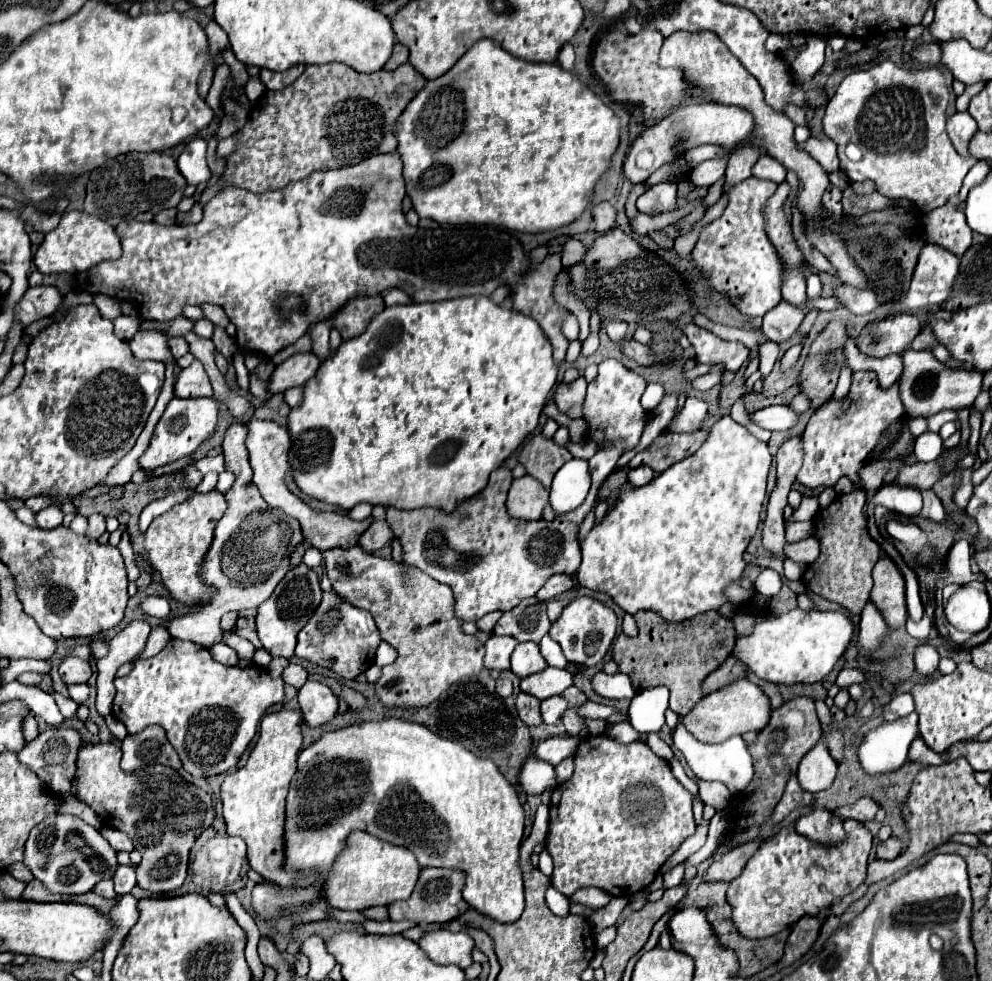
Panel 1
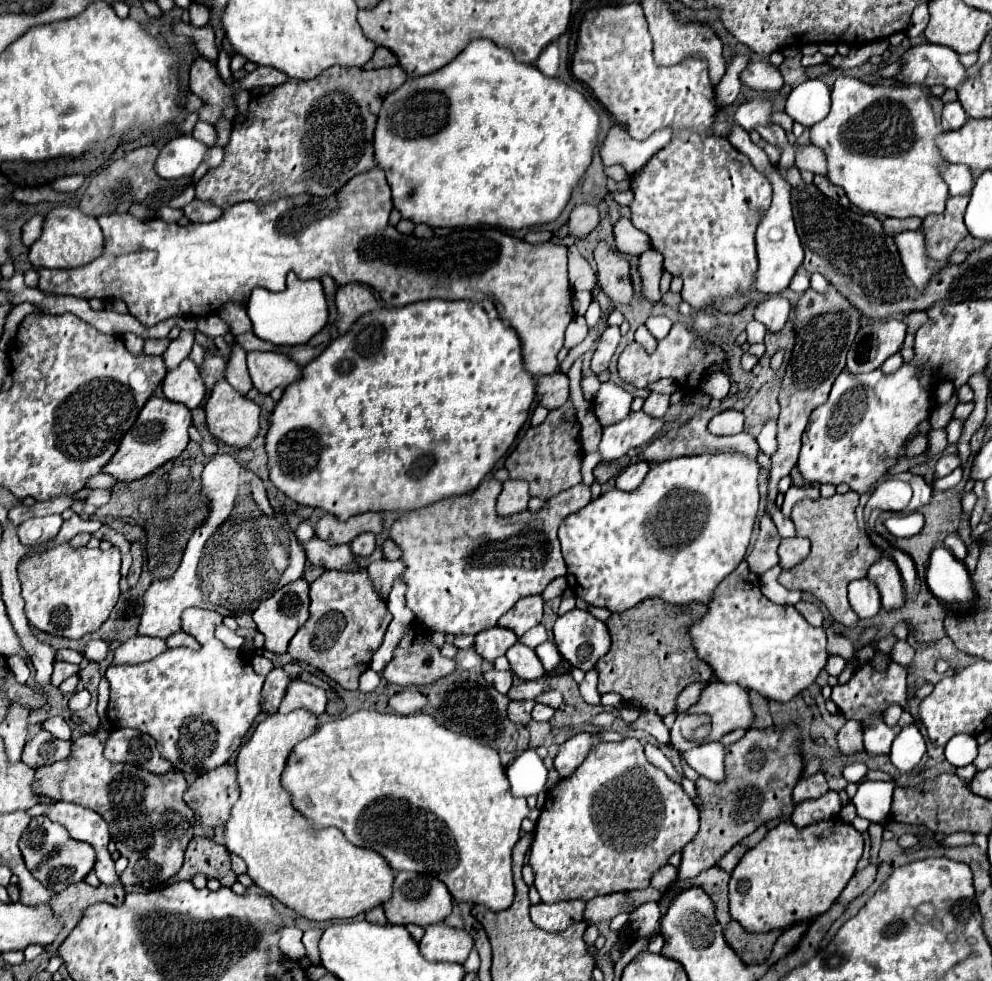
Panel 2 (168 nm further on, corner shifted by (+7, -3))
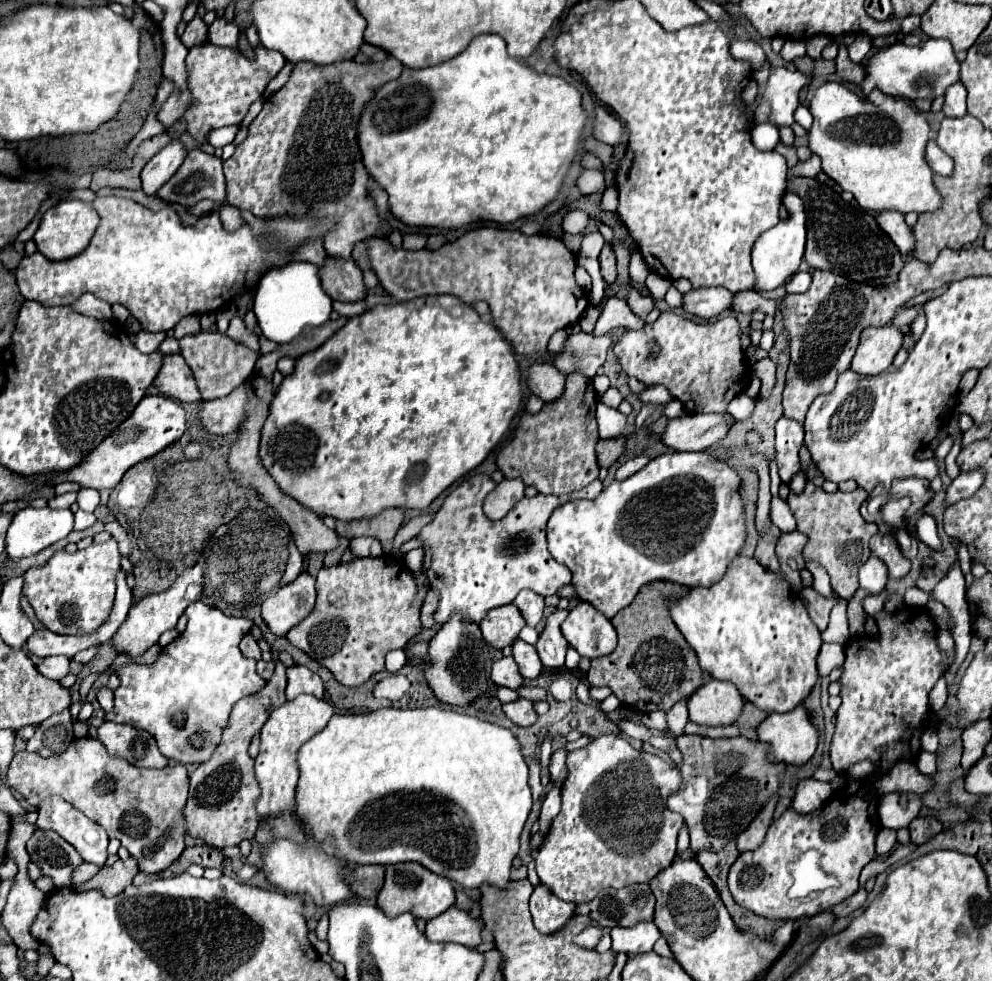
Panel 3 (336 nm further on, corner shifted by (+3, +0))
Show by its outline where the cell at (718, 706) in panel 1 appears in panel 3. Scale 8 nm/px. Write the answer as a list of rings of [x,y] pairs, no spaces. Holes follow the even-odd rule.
[[[711,680],[691,694],[689,720],[697,726],[729,726],[745,706],[737,686],[729,680]]]

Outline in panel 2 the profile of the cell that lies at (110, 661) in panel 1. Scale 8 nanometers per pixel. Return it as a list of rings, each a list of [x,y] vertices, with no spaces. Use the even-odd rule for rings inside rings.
[[[135,635],[127,639],[117,651],[113,663],[143,663],[167,649],[167,643],[163,639],[153,639],[153,637],[141,637]]]

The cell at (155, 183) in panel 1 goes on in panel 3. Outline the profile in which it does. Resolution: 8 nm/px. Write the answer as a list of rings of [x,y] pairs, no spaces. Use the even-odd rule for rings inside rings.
[[[191,150],[185,164],[165,182],[157,196],[171,204],[191,206],[199,200],[225,200],[225,178],[221,172],[221,158],[209,156],[201,150]]]

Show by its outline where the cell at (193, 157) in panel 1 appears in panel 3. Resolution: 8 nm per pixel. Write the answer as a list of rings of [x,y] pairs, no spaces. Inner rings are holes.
[[[171,140],[161,152],[157,152],[141,170],[143,192],[155,194],[157,188],[161,188],[161,184],[165,184],[165,180],[177,172],[187,154],[189,152],[181,140]]]

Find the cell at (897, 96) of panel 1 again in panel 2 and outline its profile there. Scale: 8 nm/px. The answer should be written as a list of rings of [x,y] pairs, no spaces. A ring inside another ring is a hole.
[[[839,77],[831,89],[829,115],[811,127],[811,143],[823,149],[827,157],[827,179],[841,187],[849,201],[863,213],[885,217],[919,217],[943,213],[949,189],[941,179],[939,167],[947,161],[941,157],[935,137],[939,127],[929,105],[929,95],[919,85],[867,85],[853,77]]]

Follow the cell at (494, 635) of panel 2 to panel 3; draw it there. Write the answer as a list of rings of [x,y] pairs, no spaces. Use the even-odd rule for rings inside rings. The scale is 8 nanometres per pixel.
[[[509,604],[505,608],[493,608],[493,612],[489,612],[489,616],[485,616],[485,620],[481,620],[479,626],[485,642],[491,648],[501,650],[517,640],[519,630],[525,626],[525,620],[517,612],[517,606]]]

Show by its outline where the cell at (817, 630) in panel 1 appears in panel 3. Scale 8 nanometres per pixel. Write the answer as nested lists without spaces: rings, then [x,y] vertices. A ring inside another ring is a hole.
[[[743,554],[737,556],[737,560],[733,560],[733,564],[729,564],[729,572],[725,572],[725,576],[723,576],[717,584],[713,584],[713,586],[709,586],[709,588],[691,590],[685,598],[681,598],[677,604],[673,604],[673,606],[671,606],[671,616],[673,616],[673,622],[677,624],[677,628],[681,630],[681,634],[685,636],[685,640],[687,640],[687,642],[691,644],[691,648],[697,652],[701,668],[703,668],[705,672],[709,672],[709,674],[711,674],[713,678],[717,678],[717,680],[731,680],[733,684],[737,684],[737,688],[739,688],[739,692],[741,692],[741,696],[743,696],[745,700],[757,704],[761,710],[765,710],[765,712],[769,712],[769,714],[771,714],[771,712],[789,712],[789,710],[793,710],[795,706],[799,706],[799,704],[809,696],[811,688],[815,686],[815,682],[817,682],[817,678],[819,678],[817,666],[815,666],[819,648],[821,648],[821,644],[823,644],[819,628],[817,628],[817,626],[811,622],[811,618],[807,616],[807,610],[805,610],[803,602],[801,602],[785,584],[781,584],[781,582],[777,580],[775,572],[763,568],[755,558],[747,558],[747,556],[743,556]]]

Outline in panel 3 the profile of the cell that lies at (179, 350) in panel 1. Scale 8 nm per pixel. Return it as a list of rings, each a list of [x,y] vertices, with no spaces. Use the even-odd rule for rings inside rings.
[[[139,332],[133,342],[137,346],[137,350],[145,352],[145,354],[151,354],[155,350],[159,350],[161,342],[165,340],[165,332],[159,332],[159,334],[151,334],[151,332]]]

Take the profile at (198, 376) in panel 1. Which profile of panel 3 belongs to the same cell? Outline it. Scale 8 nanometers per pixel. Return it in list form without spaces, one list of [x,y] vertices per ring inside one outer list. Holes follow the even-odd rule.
[[[181,354],[165,356],[163,368],[153,384],[163,396],[171,396],[179,402],[199,402],[201,400],[201,392],[195,384],[193,372]]]

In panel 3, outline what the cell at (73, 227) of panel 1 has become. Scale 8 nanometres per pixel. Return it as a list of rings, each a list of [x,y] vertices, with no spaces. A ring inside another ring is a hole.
[[[63,200],[43,214],[33,240],[37,244],[37,252],[41,252],[45,258],[53,262],[63,262],[79,256],[79,252],[83,252],[89,246],[97,226],[99,226],[99,214],[93,210],[91,204],[81,200]]]

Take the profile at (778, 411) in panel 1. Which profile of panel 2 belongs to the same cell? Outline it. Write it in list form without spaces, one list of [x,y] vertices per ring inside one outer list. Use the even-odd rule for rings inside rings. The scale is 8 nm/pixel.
[[[735,409],[717,413],[709,421],[709,433],[713,433],[713,435],[733,435],[733,433],[741,433],[741,431],[743,431],[743,413],[735,411]]]

